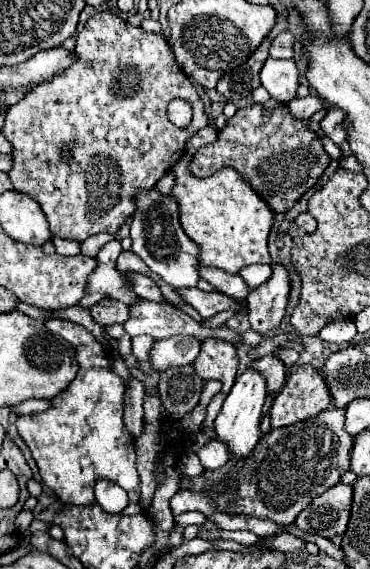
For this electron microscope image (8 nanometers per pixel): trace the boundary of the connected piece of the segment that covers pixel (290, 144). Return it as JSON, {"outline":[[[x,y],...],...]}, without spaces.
{"outline":[[[252,105],[236,111],[236,115],[228,119],[228,125],[218,133],[218,139],[194,153],[190,171],[196,177],[210,177],[222,167],[232,165],[248,177],[254,191],[258,191],[276,213],[286,213],[298,197],[318,181],[328,163],[330,157],[322,149],[322,139],[308,129],[306,121],[294,119],[286,105],[272,111],[262,109],[262,105]]]}

